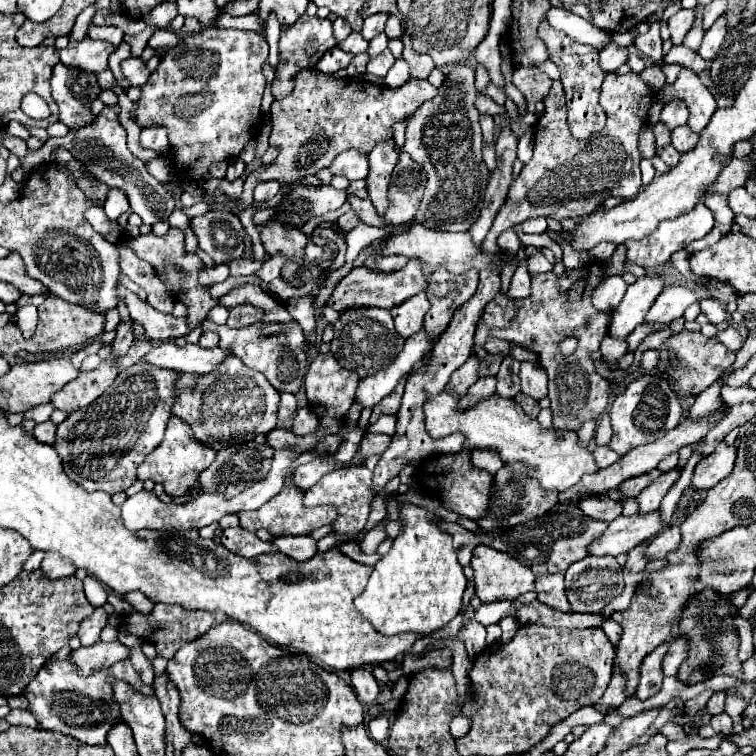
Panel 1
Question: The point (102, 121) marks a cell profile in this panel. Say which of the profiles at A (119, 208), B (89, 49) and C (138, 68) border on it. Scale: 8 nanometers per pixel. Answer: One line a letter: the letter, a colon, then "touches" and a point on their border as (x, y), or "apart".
A: touches (123, 193)
B: apart
C: apart

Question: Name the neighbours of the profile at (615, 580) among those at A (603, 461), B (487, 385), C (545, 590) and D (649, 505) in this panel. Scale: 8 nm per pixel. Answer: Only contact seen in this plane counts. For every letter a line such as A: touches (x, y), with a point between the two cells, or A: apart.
A: apart
B: apart
C: touches (565, 592)
D: apart

